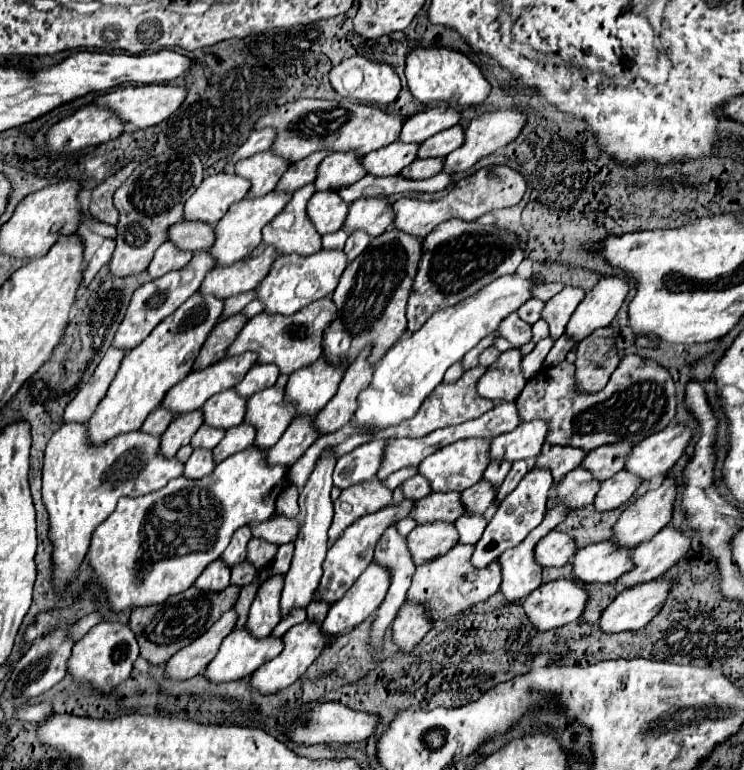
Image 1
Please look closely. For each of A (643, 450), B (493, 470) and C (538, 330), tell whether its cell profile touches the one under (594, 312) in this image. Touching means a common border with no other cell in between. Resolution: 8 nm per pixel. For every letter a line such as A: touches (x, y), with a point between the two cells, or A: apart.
A: apart
B: apart
C: apart

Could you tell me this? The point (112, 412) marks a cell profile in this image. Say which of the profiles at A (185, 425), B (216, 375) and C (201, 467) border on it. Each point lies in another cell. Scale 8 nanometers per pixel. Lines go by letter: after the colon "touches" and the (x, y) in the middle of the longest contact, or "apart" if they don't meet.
A: apart
B: touches (173, 386)
C: apart

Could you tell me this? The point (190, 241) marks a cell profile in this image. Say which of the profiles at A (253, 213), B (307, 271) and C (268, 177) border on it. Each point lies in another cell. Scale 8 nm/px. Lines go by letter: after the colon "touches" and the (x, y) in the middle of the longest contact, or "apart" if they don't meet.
A: touches (213, 239)
B: apart
C: apart

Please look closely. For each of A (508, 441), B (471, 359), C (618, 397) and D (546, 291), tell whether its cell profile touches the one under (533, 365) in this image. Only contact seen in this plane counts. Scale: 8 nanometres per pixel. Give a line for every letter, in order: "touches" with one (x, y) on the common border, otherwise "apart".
A: apart
B: apart
C: touches (535, 374)
D: apart

